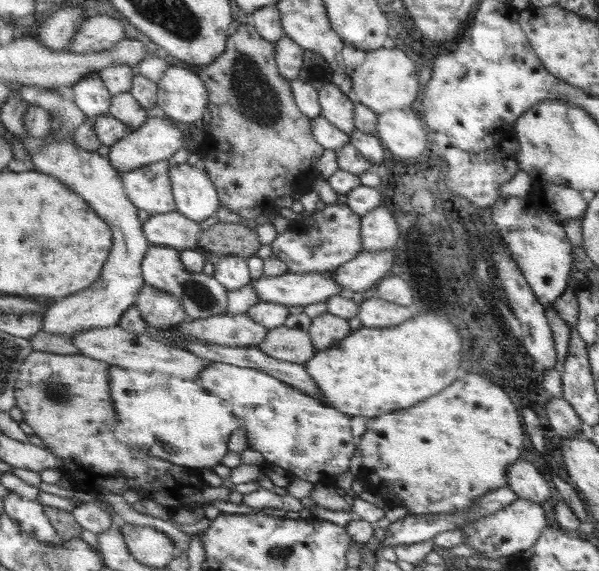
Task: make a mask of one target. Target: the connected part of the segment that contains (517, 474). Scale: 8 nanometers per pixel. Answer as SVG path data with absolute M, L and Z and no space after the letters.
M517 460L507 468L507 488L511 488L519 500L529 500L539 506L551 498L545 478L529 462Z

